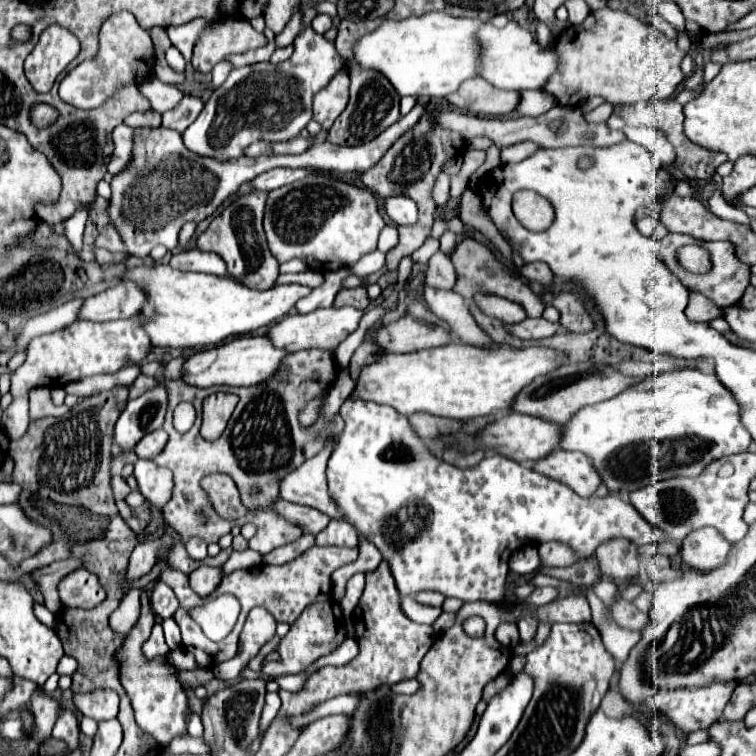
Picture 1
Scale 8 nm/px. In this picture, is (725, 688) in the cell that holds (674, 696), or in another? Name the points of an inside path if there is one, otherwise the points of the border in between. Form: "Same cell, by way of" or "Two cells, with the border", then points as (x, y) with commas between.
Same cell, by way of (699, 695)

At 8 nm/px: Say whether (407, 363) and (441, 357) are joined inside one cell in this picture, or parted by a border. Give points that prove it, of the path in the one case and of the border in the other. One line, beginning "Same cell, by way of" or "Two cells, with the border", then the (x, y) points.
Same cell, by way of (430, 375)

